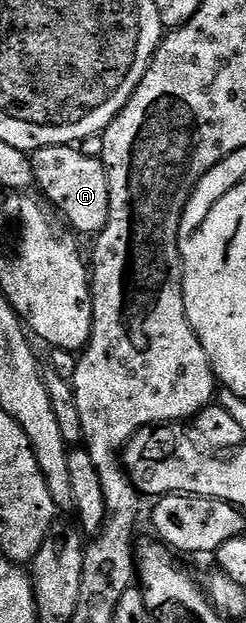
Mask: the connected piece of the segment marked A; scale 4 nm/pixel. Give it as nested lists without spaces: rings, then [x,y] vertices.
[[[54,144],[38,148],[36,152],[30,153],[30,158],[31,169],[35,175],[34,187],[43,191],[42,199],[48,205],[53,204],[81,235],[91,238],[102,232],[109,218],[109,178],[102,159],[88,158],[86,154],[82,153],[79,146],[69,144]]]

